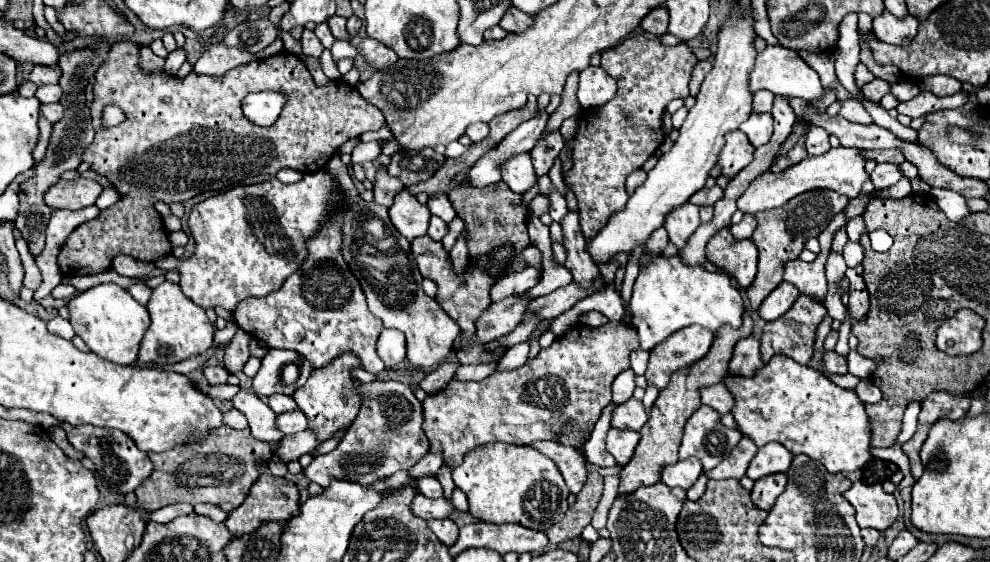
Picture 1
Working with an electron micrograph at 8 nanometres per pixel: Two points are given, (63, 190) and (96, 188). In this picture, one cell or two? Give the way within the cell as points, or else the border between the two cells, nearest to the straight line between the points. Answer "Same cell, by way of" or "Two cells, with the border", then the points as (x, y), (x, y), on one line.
Same cell, by way of (79, 189)

